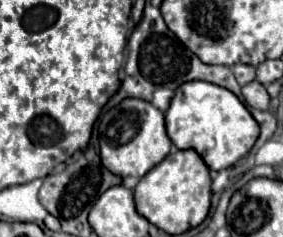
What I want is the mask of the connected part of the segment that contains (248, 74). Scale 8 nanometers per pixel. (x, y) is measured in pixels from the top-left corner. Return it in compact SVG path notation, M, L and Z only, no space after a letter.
M237 64L237 66L233 66L231 70L233 70L233 74L235 74L235 78L237 78L237 82L239 82L241 86L245 86L245 84L249 84L249 82L255 80L255 66Z

